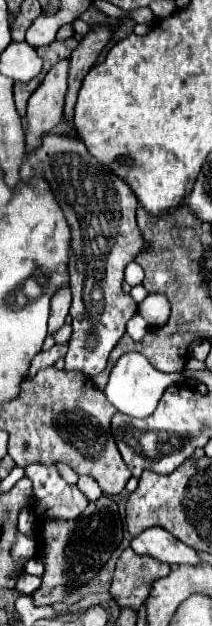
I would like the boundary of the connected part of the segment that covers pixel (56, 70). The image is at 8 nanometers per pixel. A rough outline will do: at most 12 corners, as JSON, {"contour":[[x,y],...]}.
{"contour":[[68,58],[30,96],[26,150],[62,120]]}

